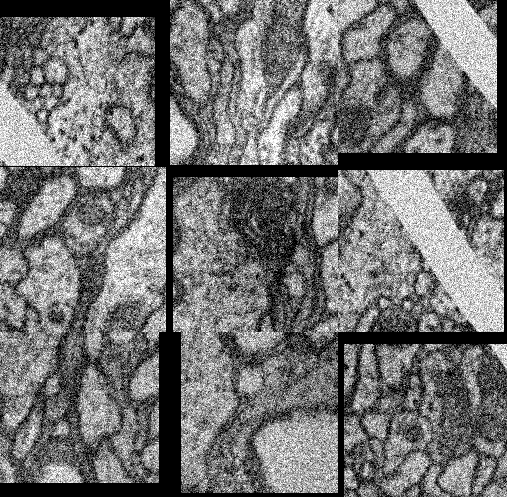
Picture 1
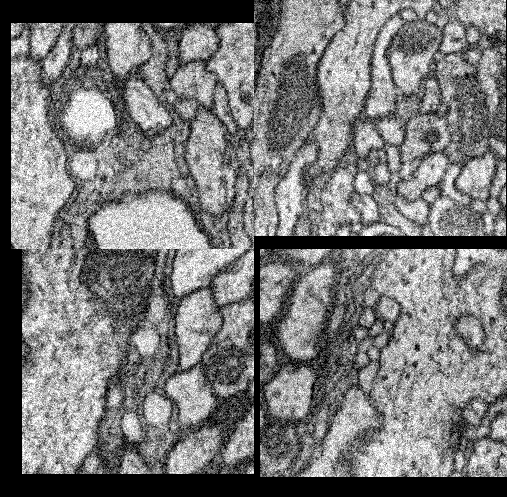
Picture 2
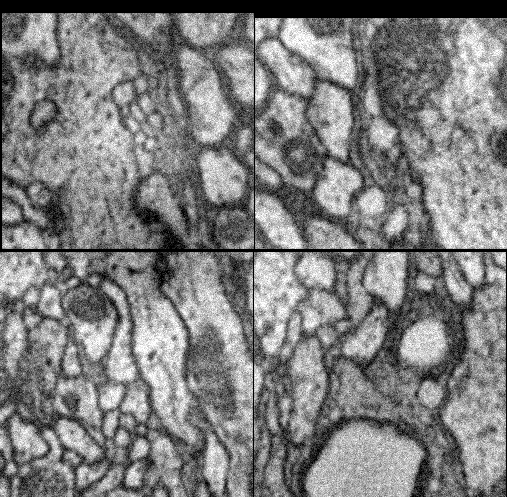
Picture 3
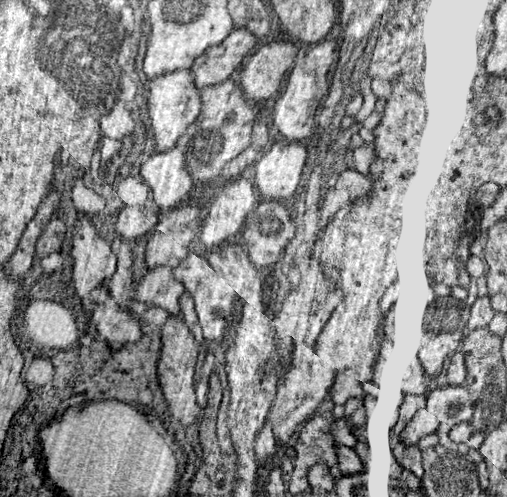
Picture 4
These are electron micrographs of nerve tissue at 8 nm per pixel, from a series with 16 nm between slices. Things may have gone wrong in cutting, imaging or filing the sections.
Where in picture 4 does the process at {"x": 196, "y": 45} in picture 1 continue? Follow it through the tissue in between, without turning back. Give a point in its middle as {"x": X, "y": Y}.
{"x": 179, "y": 350}

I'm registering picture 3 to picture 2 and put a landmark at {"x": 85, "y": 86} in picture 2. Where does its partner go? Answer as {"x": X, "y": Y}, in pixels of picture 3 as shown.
{"x": 429, "y": 315}

